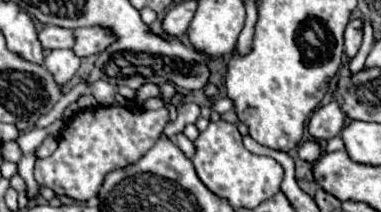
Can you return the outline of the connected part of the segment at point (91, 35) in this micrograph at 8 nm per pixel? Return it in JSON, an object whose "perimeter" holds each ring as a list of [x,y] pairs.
{"perimeter":[[[82,27],[82,29],[74,29],[72,51],[78,57],[90,57],[104,51],[112,41],[114,37],[100,27]]]}

